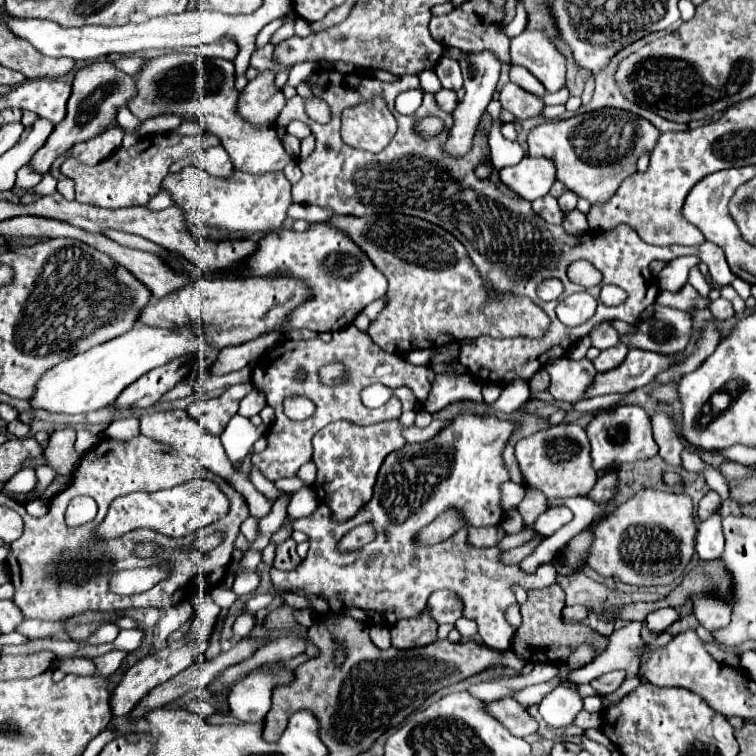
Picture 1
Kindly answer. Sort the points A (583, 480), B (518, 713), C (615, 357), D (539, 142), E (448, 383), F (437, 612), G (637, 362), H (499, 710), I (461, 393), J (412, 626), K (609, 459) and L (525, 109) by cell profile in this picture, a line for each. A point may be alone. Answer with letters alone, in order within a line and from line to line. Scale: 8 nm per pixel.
A
B H
C
D
E I
F
G
J
K
L

